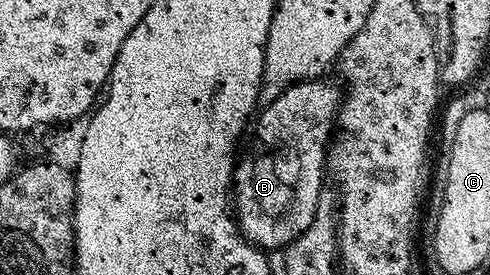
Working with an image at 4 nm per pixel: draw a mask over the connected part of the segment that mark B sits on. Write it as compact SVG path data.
M325 79L299 81L282 89L265 110L260 110L257 121L258 141L249 149L245 158L236 162L233 170L231 205L235 210L237 228L246 241L262 250L280 250L288 246L293 238L307 231L319 203L321 182L325 179L325 155L331 134L335 129L337 111L341 108L343 93Z

